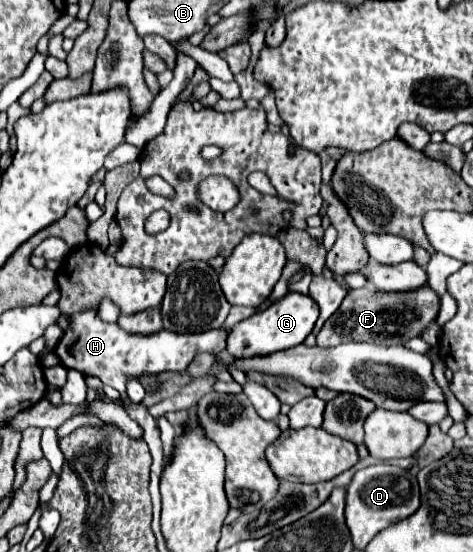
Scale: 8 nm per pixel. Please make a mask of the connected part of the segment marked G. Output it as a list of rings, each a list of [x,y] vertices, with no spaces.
[[[288,291],[266,311],[254,313],[252,317],[232,327],[232,335],[228,335],[228,353],[232,357],[252,357],[252,355],[268,355],[272,351],[296,347],[312,333],[316,319],[318,319],[316,301],[310,295]]]

